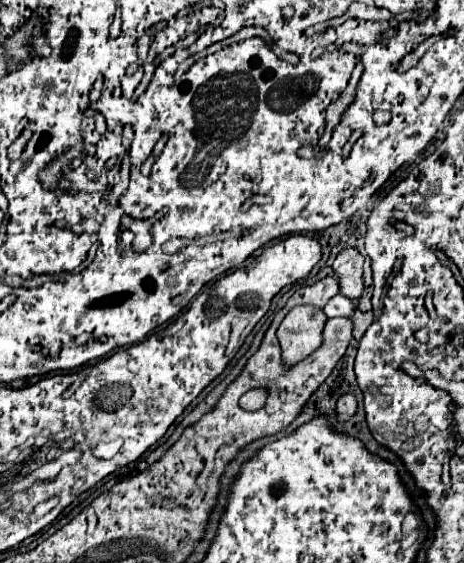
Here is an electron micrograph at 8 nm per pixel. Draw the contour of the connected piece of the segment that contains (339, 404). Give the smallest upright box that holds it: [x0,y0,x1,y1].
[336,393,356,423]

